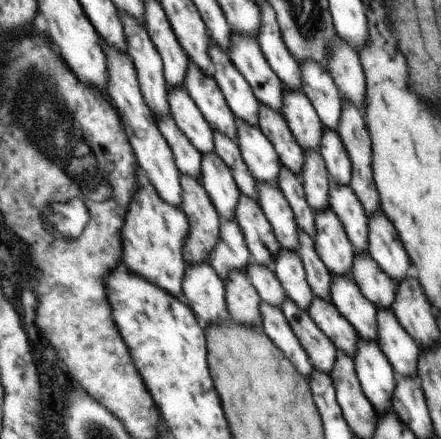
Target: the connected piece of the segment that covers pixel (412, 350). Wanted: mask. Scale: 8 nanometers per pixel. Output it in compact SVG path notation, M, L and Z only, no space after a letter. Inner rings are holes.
M378 307L378 342L388 355L397 377L418 375L422 348L401 325L392 308Z

